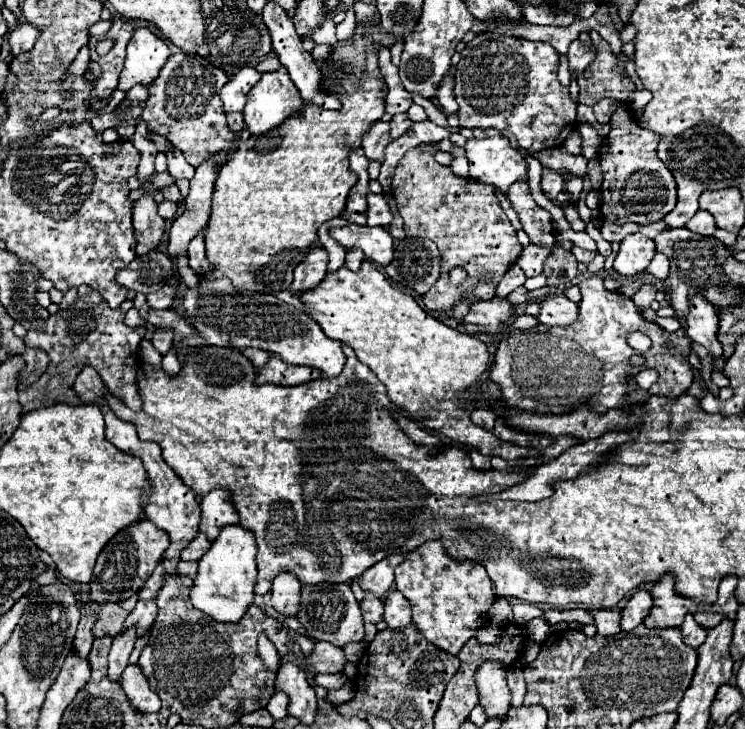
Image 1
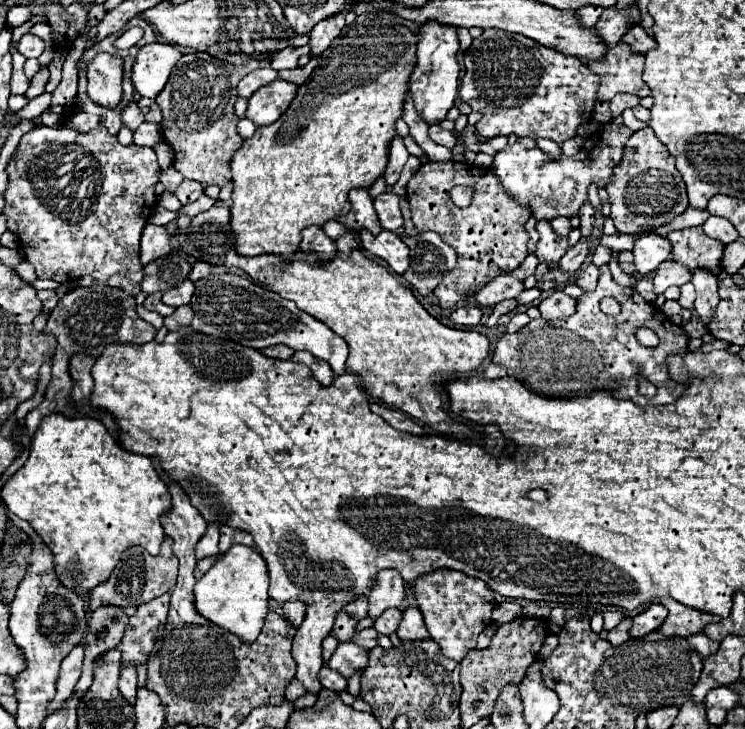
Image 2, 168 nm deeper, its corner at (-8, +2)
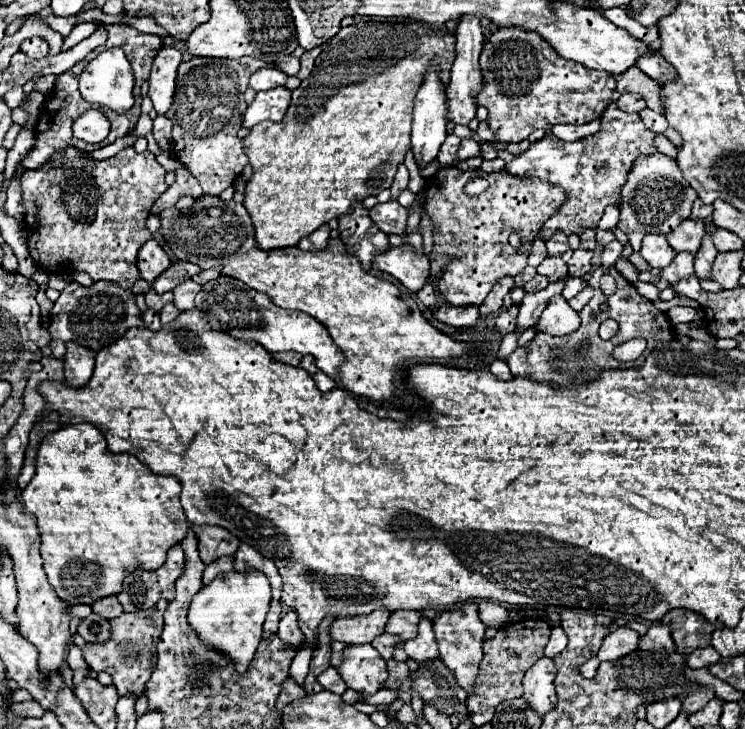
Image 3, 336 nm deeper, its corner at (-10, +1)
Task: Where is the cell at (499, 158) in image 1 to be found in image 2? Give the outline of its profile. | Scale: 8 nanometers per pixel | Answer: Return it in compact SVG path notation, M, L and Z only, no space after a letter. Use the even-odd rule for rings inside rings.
M616 117L610 123L606 123L602 131L590 135L578 155L562 155L558 161L544 155L538 147L526 149L516 141L514 145L506 145L502 151L494 155L490 169L502 183L504 191L512 199L516 199L516 203L528 207L536 219L550 221L558 215L572 217L588 199L586 189L590 183L596 183L598 187L608 185L612 177L612 167L616 167L616 163L622 159L622 149L630 135L632 131L622 123L622 117Z

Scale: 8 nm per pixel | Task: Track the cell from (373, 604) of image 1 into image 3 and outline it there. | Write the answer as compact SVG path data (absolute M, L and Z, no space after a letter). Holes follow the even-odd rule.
M398 610L390 616L386 624L386 632L402 636L402 640L414 638L418 634L418 622L422 616L424 614L418 610Z

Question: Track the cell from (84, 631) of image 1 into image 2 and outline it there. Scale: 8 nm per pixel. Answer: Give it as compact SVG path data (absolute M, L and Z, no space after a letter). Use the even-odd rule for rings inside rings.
M84 643L76 645L70 655L66 655L66 659L62 661L62 669L60 669L60 679L58 679L58 691L56 697L52 699L52 703L48 705L48 713L56 711L56 707L60 707L60 703L64 699L68 699L68 695L74 693L74 687L80 679L82 673L82 661L84 661Z

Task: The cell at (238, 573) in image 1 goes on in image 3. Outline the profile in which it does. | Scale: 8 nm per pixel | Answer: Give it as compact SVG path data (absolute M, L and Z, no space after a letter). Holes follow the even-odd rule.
M230 572L216 576L192 598L188 624L194 628L202 644L206 644L206 648L224 654L230 662L234 660L234 670L238 674L244 674L262 640L262 624L268 612L268 604L270 582L266 580L266 576L262 576L262 572Z

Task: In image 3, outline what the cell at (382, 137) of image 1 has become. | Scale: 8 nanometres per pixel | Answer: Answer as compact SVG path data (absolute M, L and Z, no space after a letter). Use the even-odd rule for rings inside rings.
M402 164L402 166L398 168L398 172L396 172L396 176L394 176L394 182L392 182L392 186L390 186L392 200L398 200L400 192L408 188L408 180L410 180L410 176L408 176L408 168Z

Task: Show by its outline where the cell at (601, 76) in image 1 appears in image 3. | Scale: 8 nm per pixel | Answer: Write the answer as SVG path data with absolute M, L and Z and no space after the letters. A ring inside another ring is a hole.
M628 68L624 74L616 76L616 92L624 94L624 92L636 92L640 94L646 102L648 108L654 112L664 112L662 108L662 92L658 88L658 84L654 84L654 80L650 80L650 76L646 76L640 68Z

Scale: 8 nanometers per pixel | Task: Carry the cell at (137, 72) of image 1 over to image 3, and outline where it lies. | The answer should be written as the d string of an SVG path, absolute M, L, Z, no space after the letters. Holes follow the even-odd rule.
M162 48L154 58L150 72L150 92L154 110L158 114L166 114L174 102L176 90L176 70L182 62L182 52L178 48Z

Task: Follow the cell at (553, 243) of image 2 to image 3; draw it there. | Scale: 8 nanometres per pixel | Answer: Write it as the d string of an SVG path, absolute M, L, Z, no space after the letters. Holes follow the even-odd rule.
M546 258L536 270L538 270L538 274L546 276L548 282L558 282L568 276L568 268L562 258Z

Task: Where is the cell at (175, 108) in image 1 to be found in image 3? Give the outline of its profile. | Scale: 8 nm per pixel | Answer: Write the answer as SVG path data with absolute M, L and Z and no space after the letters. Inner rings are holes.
M192 58L188 62L182 62L178 68L176 96L174 104L166 112L166 118L174 122L174 156L198 178L204 194L218 196L222 190L232 186L236 176L240 176L242 168L248 164L242 140L238 138L238 130L242 128L242 116L248 106L244 102L244 92L248 88L250 76L264 66L268 66L268 62L258 58ZM200 72L208 72L206 78ZM212 78L216 86L210 88L208 82Z

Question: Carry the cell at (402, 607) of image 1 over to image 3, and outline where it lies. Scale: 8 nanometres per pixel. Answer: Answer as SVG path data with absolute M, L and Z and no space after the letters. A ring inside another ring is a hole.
M422 618L420 622L420 632L416 638L406 640L404 642L404 650L406 654L416 660L418 664L426 664L426 662L434 662L438 658L438 646L434 640L434 632L432 632L432 622L428 618Z

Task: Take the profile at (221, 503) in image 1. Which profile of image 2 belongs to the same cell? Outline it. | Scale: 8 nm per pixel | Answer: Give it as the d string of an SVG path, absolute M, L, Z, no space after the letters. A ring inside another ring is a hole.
M220 525L220 553L224 553L232 543L242 543L242 545L254 545L254 539L248 531L242 529L234 529L228 525Z

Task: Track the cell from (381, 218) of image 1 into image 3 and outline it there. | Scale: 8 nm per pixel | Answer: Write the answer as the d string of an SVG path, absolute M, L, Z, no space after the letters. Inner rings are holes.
M390 200L386 204L376 204L370 210L372 222L380 228L384 234L404 234L406 232L406 220L408 220L408 210L402 208L396 200Z

